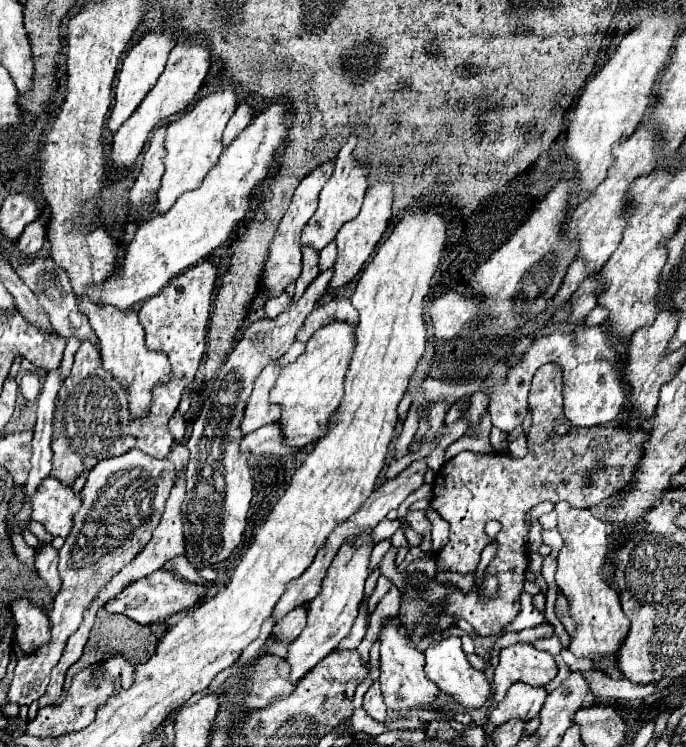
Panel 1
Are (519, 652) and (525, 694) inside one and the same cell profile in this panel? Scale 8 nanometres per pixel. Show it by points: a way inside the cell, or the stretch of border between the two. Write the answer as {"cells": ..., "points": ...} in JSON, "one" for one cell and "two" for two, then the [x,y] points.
{"cells":"two","points":[[487,716],[490,716],[490,713],[498,706],[498,703],[504,700],[508,689],[514,683],[524,682],[536,687],[545,686]]}

